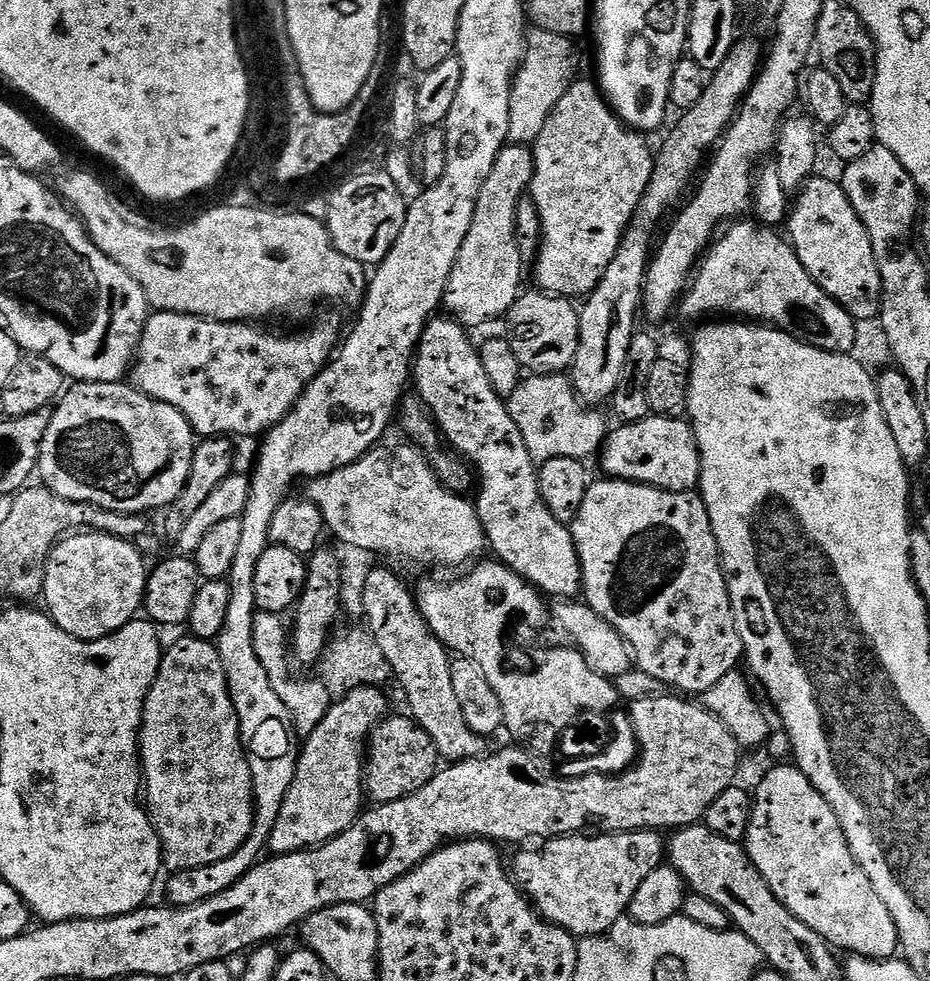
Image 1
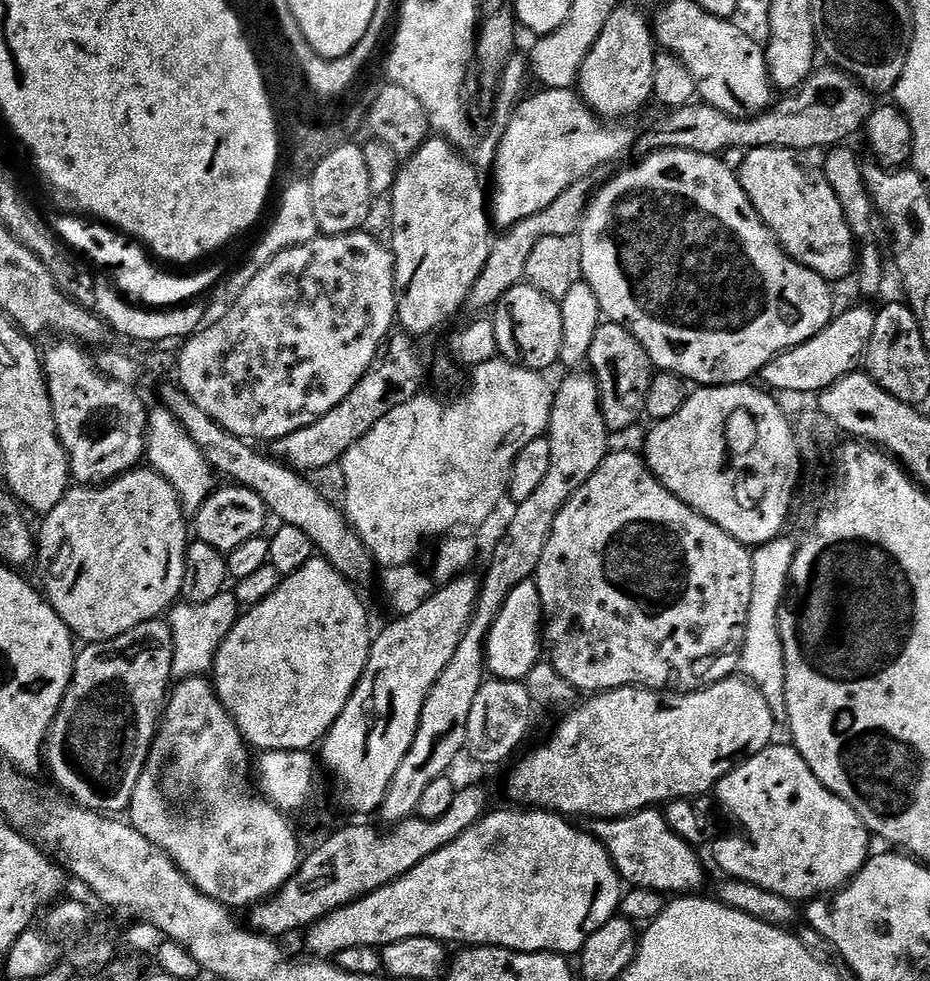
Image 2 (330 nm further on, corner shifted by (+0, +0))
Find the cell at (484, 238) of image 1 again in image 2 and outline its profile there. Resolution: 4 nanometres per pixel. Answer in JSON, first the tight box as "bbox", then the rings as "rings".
{"bbox":[490,88,638,229],"rings":[[[544,88],[533,96],[525,95],[515,106],[509,125],[502,134],[497,148],[495,165],[491,169],[493,176],[492,192],[490,188],[490,220],[497,229],[513,228],[522,218],[530,218],[554,198],[558,198],[574,182],[589,179],[603,164],[616,159],[623,152],[635,149],[638,144],[638,132],[628,122],[609,122],[596,115],[572,88]]]}

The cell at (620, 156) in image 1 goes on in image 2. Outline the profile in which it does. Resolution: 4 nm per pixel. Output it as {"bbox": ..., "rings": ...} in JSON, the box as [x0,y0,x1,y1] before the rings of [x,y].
{"bbox":[578,6,658,122],"rings":[[[618,6],[610,14],[598,42],[586,54],[578,81],[578,95],[597,116],[620,122],[632,118],[647,100],[653,99],[654,58],[658,45],[653,25],[636,8]]]}

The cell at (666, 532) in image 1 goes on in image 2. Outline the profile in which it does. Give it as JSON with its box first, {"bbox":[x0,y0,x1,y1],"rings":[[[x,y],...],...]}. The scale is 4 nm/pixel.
{"bbox":[535,451,754,694],"rings":[[[609,451],[608,457],[594,470],[594,474],[562,506],[546,550],[542,550],[542,562],[538,562],[535,577],[542,609],[542,636],[546,641],[546,652],[550,663],[568,684],[584,694],[599,694],[615,688],[650,688],[667,690],[673,694],[698,692],[723,680],[735,677],[740,666],[740,651],[744,645],[746,622],[750,614],[750,590],[754,590],[754,566],[752,552],[739,544],[733,536],[726,534],[705,516],[699,516],[686,506],[670,490],[660,484],[660,479],[648,469],[645,457],[632,452]]]}

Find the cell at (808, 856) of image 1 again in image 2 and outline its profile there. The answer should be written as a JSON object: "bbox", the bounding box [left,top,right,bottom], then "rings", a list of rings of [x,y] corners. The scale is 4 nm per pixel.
{"bbox":[712,744,870,902],"rings":[[[778,744],[764,748],[737,764],[730,774],[716,783],[714,796],[734,815],[740,816],[748,831],[748,840],[720,840],[716,845],[713,843],[712,856],[717,866],[725,872],[725,877],[762,886],[762,890],[782,894],[782,898],[793,902],[807,902],[840,891],[861,872],[864,863],[870,859],[870,833],[849,804],[842,802],[842,798],[826,790],[826,786],[814,778],[810,766],[806,766],[795,746]]]}

